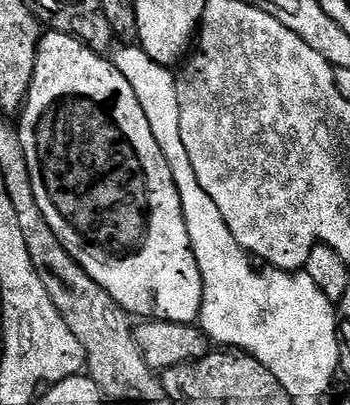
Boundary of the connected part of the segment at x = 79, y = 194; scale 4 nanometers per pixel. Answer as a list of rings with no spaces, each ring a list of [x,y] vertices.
[[[53,29],[47,30],[38,43],[30,92],[26,95],[16,126],[20,141],[24,145],[24,157],[28,157],[28,173],[32,173],[32,193],[36,193],[36,205],[40,205],[44,221],[52,225],[52,233],[60,237],[60,245],[64,245],[68,254],[82,266],[84,273],[88,273],[88,277],[92,277],[92,281],[103,287],[131,316],[142,315],[138,317],[146,321],[167,319],[173,323],[197,324],[202,314],[204,285],[200,269],[196,265],[196,257],[192,253],[188,225],[184,225],[180,193],[176,189],[176,181],[172,181],[172,169],[168,167],[160,145],[156,145],[156,137],[152,137],[148,117],[144,117],[144,109],[140,109],[140,101],[132,85],[128,85],[128,77],[124,77],[124,73],[120,73],[120,69],[116,69],[109,58],[103,57],[91,47],[84,46],[79,39]]]

